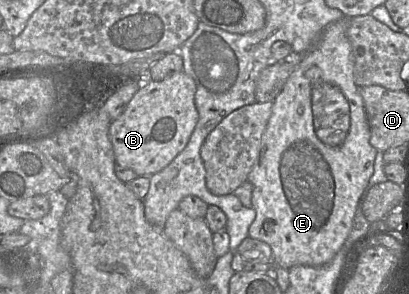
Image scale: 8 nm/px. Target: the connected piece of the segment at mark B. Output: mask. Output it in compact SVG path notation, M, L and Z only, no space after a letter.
M184 71L176 72L161 81L142 80L141 88L109 127L109 138L116 163L131 169L138 177L150 177L164 169L185 148L197 124L199 115L194 101L195 93L196 84Z

